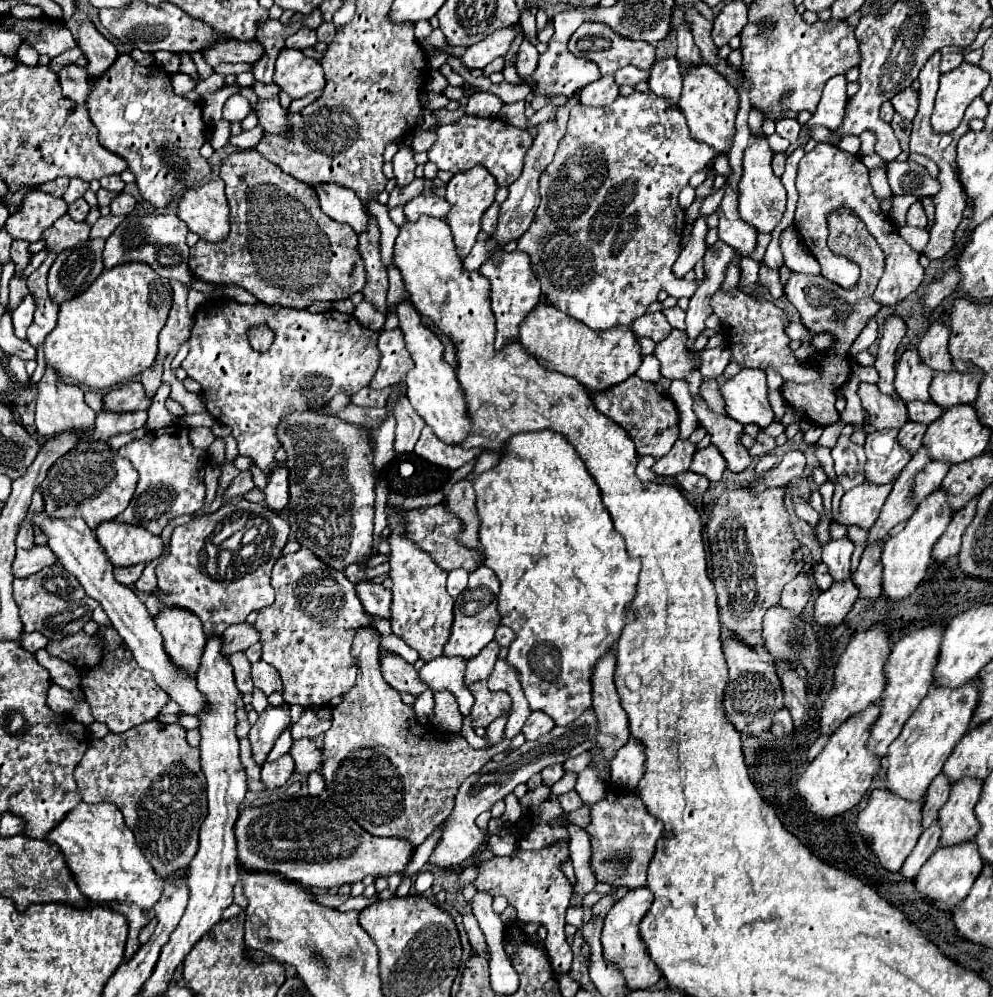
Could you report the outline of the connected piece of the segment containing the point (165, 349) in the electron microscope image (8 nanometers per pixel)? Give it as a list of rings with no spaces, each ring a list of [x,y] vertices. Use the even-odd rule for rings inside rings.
[[[171,282],[171,286],[173,286],[173,306],[159,334],[159,356],[157,356],[157,358],[165,358],[165,366],[173,360],[181,342],[189,338],[193,326],[193,318],[187,312],[187,304],[185,304],[189,288],[181,286],[181,282]]]

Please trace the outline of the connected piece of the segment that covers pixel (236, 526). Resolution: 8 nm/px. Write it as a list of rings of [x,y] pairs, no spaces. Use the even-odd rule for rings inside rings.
[[[241,500],[237,504],[223,504],[213,514],[203,514],[203,516],[193,518],[191,522],[187,522],[183,526],[177,526],[173,536],[171,536],[169,556],[165,560],[161,560],[155,568],[157,588],[165,596],[163,602],[167,606],[183,608],[183,610],[189,610],[195,616],[199,616],[207,638],[211,638],[213,634],[221,634],[231,624],[245,622],[249,612],[257,612],[275,600],[275,592],[269,584],[269,576],[271,576],[273,564],[281,556],[283,546],[287,544],[287,536],[289,536],[289,524],[283,518],[279,518],[275,512],[271,512],[263,504],[253,504],[247,500]],[[237,530],[245,530],[239,550],[235,550],[235,552],[219,550],[217,556],[209,554],[209,546],[219,548],[221,542],[225,538],[229,538],[231,534],[235,534]]]

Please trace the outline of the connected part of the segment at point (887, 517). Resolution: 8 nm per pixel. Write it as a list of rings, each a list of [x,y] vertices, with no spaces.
[[[925,446],[911,458],[911,462],[905,466],[905,470],[899,474],[899,478],[895,480],[893,484],[893,490],[891,494],[887,496],[883,508],[881,508],[881,514],[877,518],[877,522],[869,528],[867,532],[867,546],[875,544],[875,542],[883,542],[887,536],[889,536],[889,530],[893,526],[897,526],[899,522],[907,522],[907,518],[915,512],[909,504],[911,504],[911,498],[909,498],[909,492],[911,492],[911,486],[913,486],[913,478],[915,474],[929,462],[929,456],[927,456],[927,450]]]

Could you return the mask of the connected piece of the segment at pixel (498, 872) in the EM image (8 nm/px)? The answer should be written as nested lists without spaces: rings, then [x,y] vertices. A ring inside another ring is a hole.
[[[565,842],[553,844],[539,852],[519,850],[519,854],[515,858],[495,856],[491,862],[481,864],[479,876],[475,880],[477,890],[489,892],[493,896],[497,896],[497,894],[505,896],[509,900],[509,904],[517,910],[517,918],[521,922],[541,922],[547,928],[551,944],[545,944],[545,948],[549,952],[549,960],[551,960],[555,974],[567,974],[571,968],[571,962],[573,962],[573,954],[565,940],[565,930],[563,930],[565,910],[569,906],[573,886],[571,886],[571,882],[565,880],[561,868],[559,868],[559,864],[567,858],[569,858],[569,850],[567,850]]]

